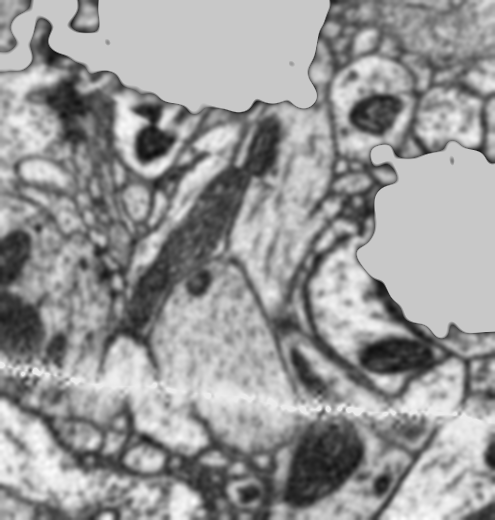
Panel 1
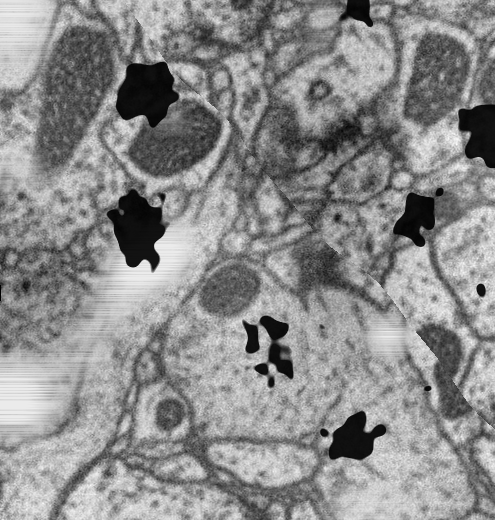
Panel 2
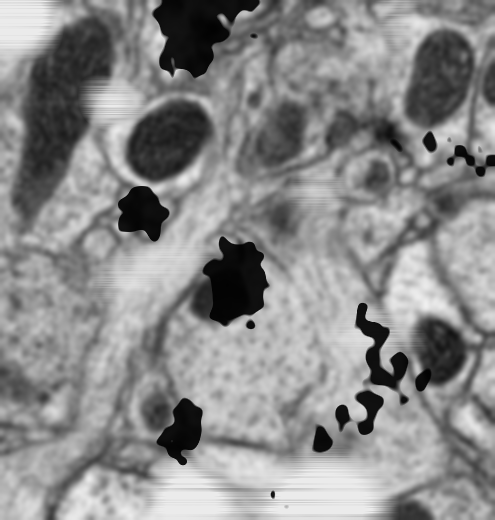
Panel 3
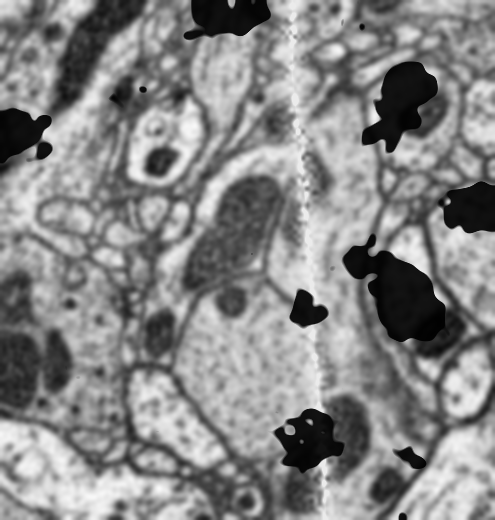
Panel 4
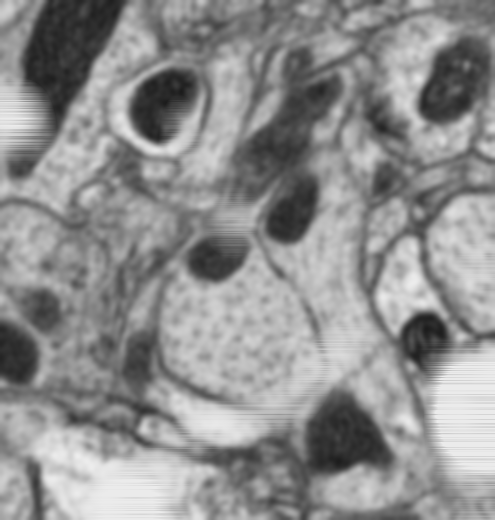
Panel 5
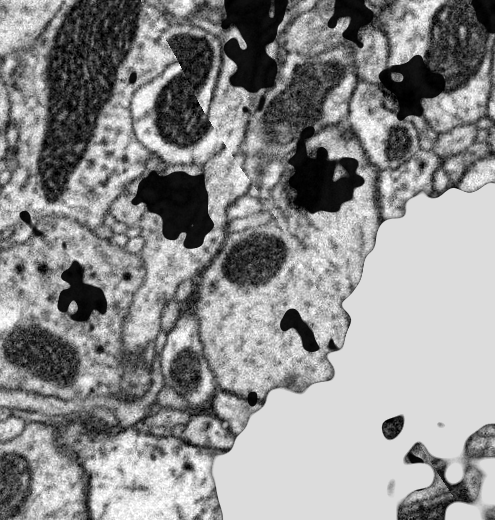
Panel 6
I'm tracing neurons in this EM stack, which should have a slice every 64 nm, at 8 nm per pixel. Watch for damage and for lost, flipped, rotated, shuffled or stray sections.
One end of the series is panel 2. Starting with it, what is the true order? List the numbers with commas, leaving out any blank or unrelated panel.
2, 3, 6, 5, 4, 1

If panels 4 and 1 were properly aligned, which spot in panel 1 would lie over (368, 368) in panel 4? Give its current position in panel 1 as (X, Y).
(315, 374)

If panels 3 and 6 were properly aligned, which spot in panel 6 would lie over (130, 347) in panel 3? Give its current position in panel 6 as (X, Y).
(162, 313)

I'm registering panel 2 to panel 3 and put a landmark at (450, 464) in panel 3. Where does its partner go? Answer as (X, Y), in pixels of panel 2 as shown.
(466, 496)

